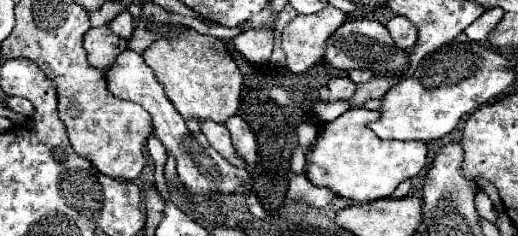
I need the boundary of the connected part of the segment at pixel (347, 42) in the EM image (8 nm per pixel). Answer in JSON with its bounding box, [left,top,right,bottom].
[323,19,407,75]

